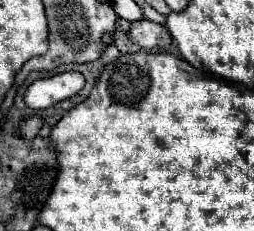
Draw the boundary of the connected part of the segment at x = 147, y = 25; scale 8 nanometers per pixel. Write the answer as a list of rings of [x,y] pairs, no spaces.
[[[136,20],[130,26],[128,38],[144,50],[152,50],[152,48],[166,50],[172,44],[172,38],[170,38],[170,34],[166,34],[166,28],[162,24],[150,22],[150,20]]]

